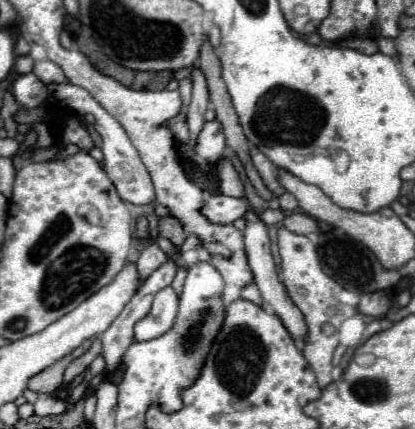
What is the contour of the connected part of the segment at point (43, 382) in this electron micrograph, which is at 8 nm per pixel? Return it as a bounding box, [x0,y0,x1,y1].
[29,353,77,393]

